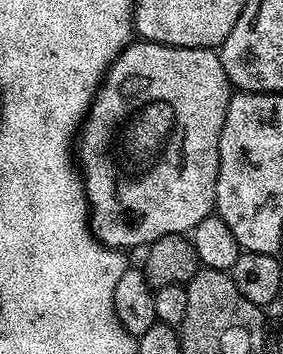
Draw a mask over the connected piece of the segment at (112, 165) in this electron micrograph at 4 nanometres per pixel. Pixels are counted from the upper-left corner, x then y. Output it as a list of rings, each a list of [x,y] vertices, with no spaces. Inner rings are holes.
[[[133,41],[121,51],[116,60],[108,65],[100,88],[92,99],[92,107],[82,124],[78,135],[78,167],[84,180],[84,193],[88,197],[90,212],[90,230],[98,242],[113,249],[129,249],[128,247],[147,248],[149,243],[158,241],[167,235],[182,235],[191,232],[207,215],[213,214],[216,205],[216,182],[218,181],[218,165],[220,154],[218,145],[222,137],[222,125],[226,121],[228,102],[232,100],[234,91],[226,77],[226,69],[222,69],[222,61],[215,50],[207,47],[171,47],[161,43]]]

